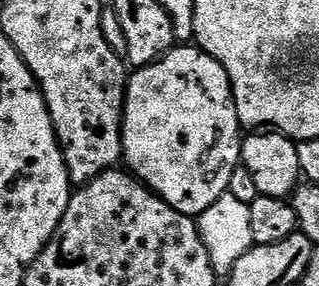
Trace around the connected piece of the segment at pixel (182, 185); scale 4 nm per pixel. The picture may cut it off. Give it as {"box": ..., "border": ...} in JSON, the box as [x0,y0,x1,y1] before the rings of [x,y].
{"box":[122,45,243,214],"border":[[[175,45],[160,61],[137,67],[129,75],[126,107],[122,110],[122,157],[129,173],[176,208],[176,212],[203,214],[221,194],[229,191],[232,172],[242,161],[243,137],[228,72],[197,45]]]}

